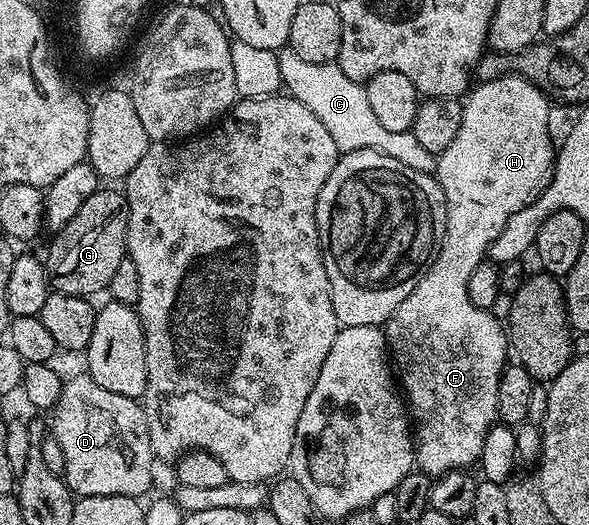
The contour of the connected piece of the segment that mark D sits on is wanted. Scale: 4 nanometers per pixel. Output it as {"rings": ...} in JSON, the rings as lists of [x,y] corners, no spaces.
{"rings":[[[87,373],[64,379],[64,388],[58,397],[55,407],[50,412],[51,438],[62,445],[64,458],[64,474],[62,476],[73,496],[85,495],[131,495],[144,497],[148,486],[152,483],[152,463],[154,456],[150,445],[148,422],[144,416],[144,408],[135,399],[112,393],[102,388]]]}

